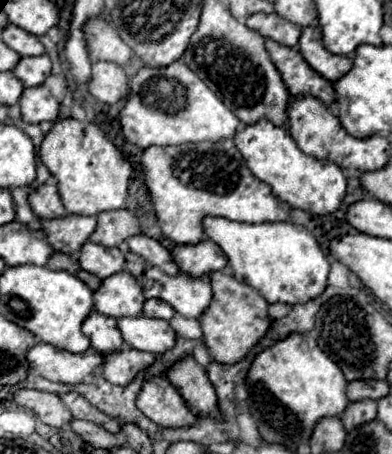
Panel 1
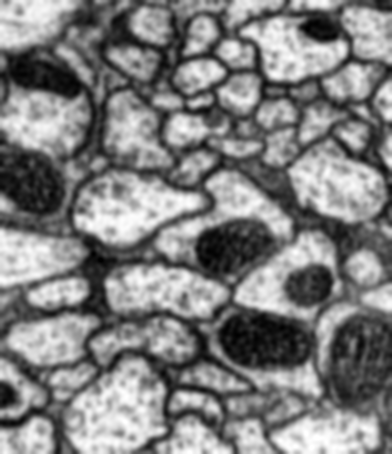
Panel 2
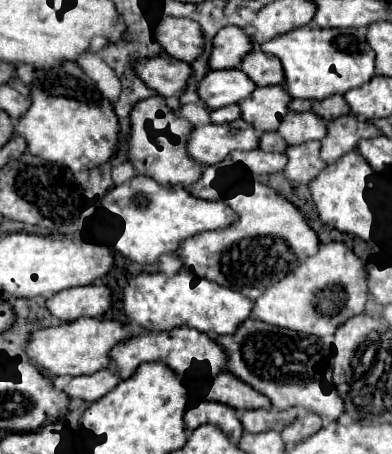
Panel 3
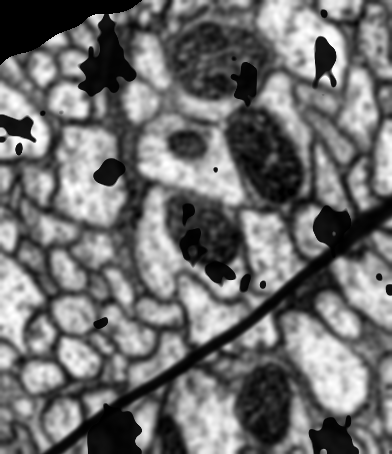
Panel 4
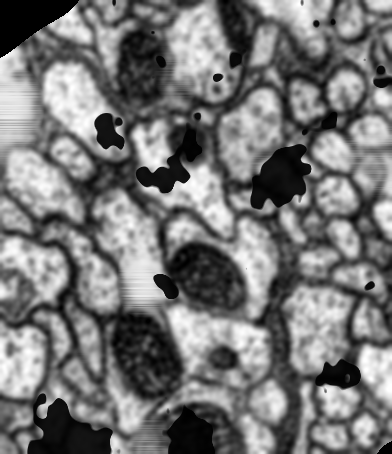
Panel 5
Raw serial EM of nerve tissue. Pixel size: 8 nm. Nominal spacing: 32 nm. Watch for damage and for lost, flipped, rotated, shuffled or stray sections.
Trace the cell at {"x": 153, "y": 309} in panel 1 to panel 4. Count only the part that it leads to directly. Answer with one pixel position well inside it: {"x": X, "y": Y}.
{"x": 106, "y": 345}

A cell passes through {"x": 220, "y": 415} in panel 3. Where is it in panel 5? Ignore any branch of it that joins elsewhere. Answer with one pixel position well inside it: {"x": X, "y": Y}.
{"x": 62, "y": 339}

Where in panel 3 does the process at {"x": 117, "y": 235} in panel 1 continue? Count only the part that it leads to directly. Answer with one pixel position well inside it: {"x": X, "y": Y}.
{"x": 304, "y": 163}

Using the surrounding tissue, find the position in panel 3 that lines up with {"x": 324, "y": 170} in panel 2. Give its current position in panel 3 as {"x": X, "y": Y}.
{"x": 345, "y": 185}

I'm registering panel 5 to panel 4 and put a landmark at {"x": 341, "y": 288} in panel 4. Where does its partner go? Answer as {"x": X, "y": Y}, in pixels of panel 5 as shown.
{"x": 67, "y": 182}

